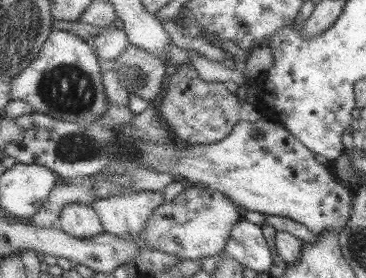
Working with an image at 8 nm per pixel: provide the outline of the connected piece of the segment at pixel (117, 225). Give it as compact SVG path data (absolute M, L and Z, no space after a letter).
M140 190L125 194L110 194L93 200L90 207L95 210L105 233L112 236L132 236L137 238L148 215L158 205L164 203L161 192Z

